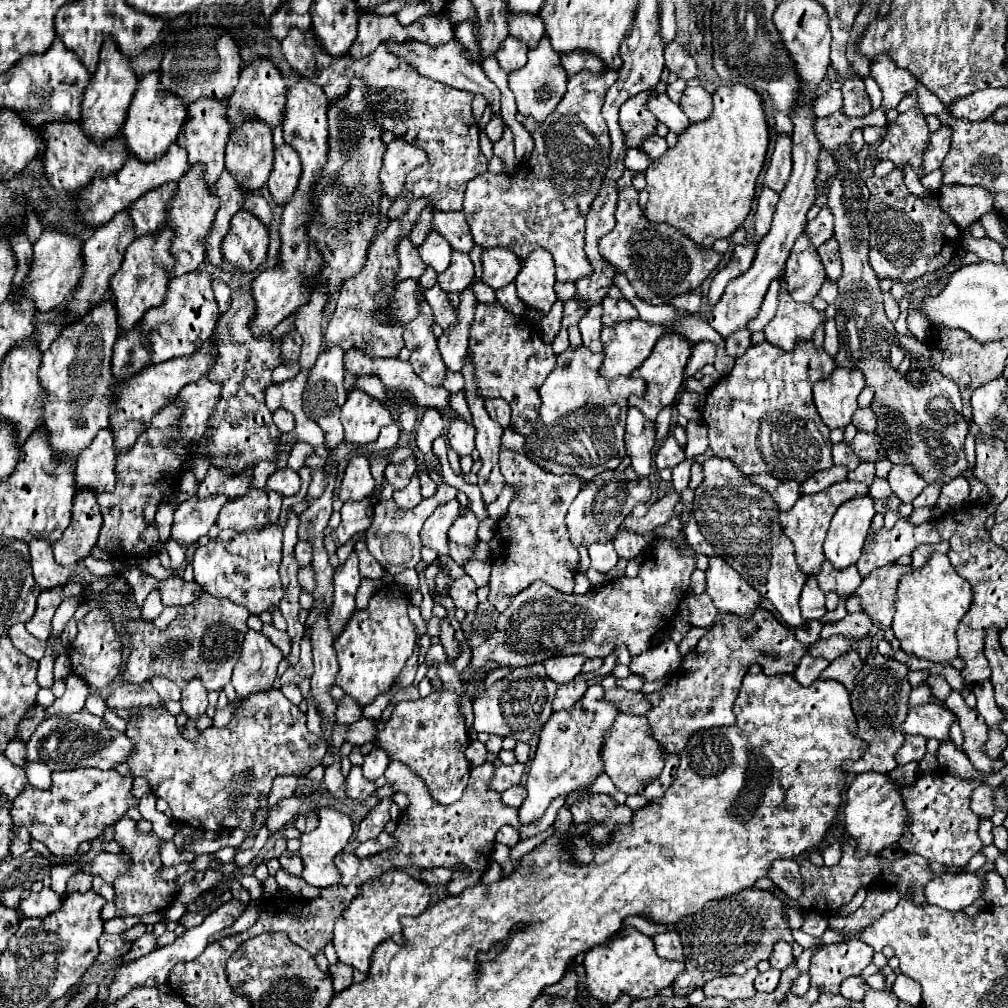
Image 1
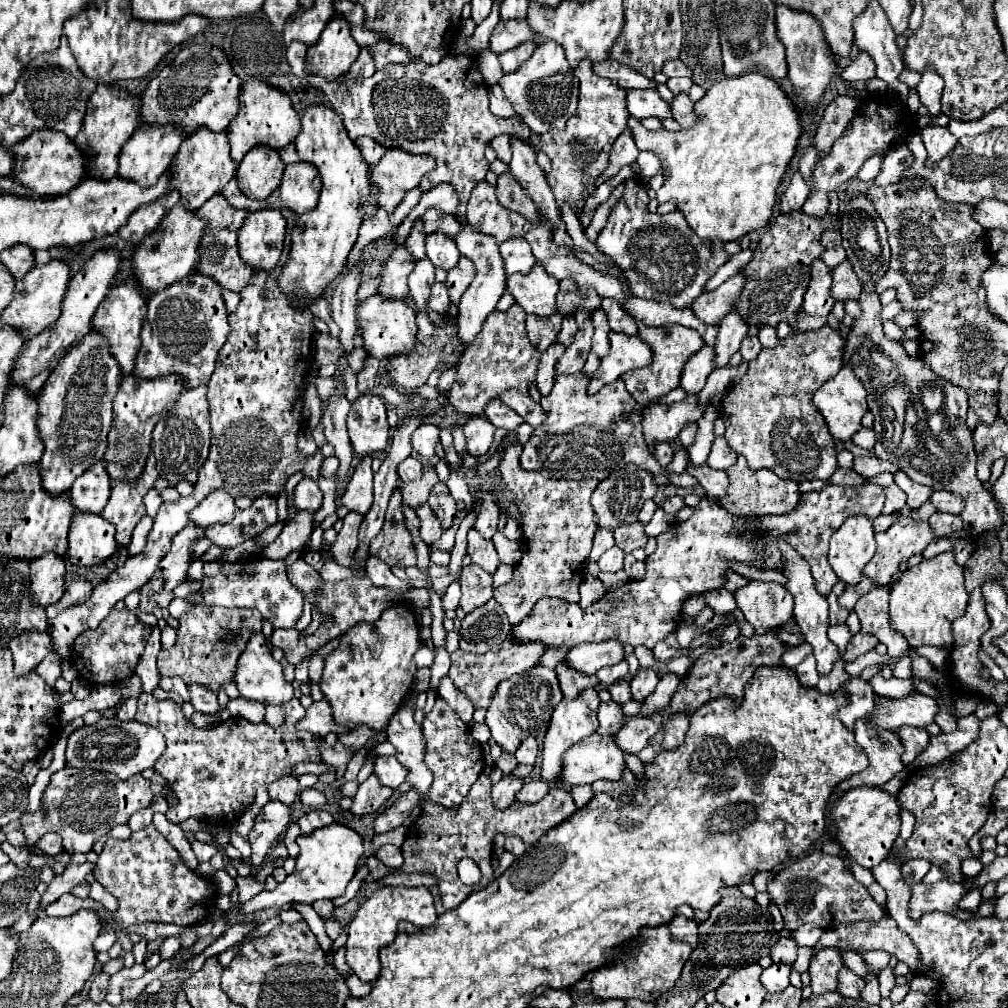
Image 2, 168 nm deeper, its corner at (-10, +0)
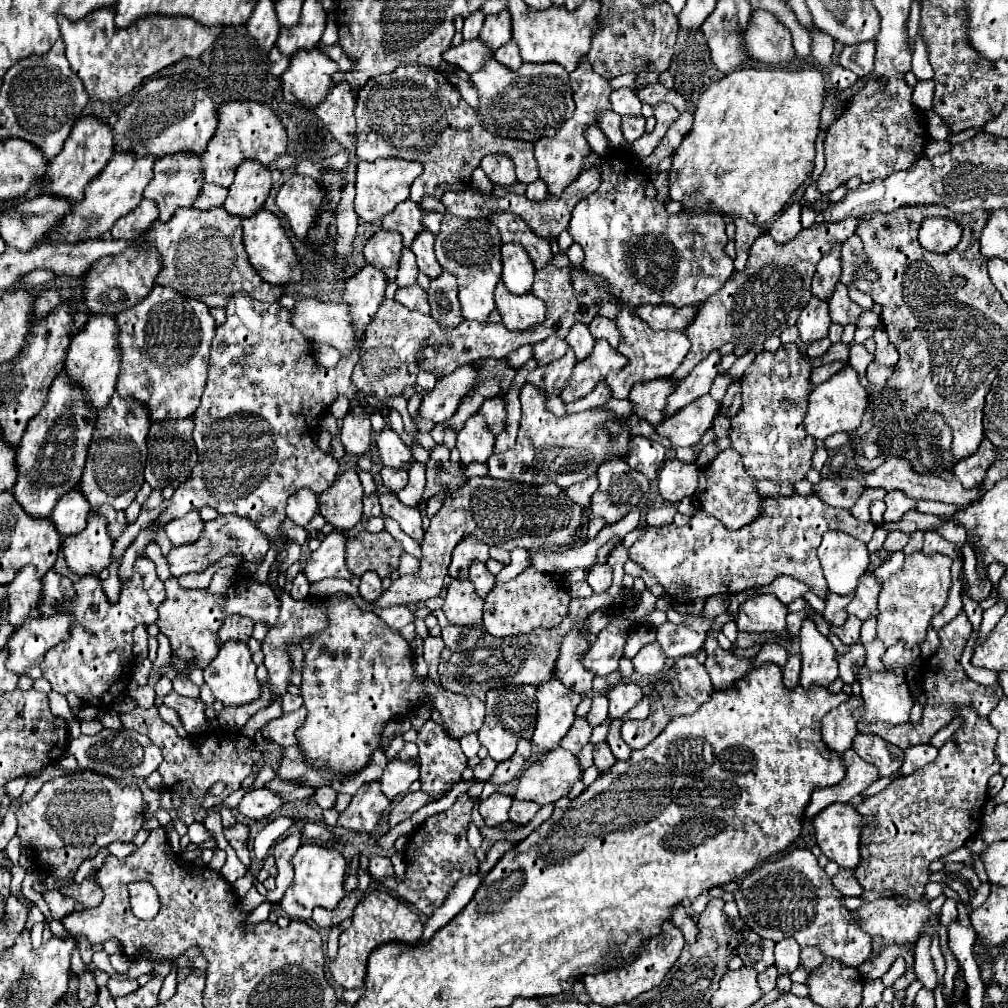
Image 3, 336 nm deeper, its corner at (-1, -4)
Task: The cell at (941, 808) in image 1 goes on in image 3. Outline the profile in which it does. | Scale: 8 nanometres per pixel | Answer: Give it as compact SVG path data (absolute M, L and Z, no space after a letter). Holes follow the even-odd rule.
M963 708L961 718L965 720L963 728L959 728L941 748L939 756L921 770L915 770L909 776L901 776L893 780L883 792L877 796L869 796L857 810L865 816L867 828L863 828L863 854L861 864L855 868L855 878L865 890L895 890L897 898L919 898L925 894L925 886L929 884L929 866L937 858L943 858L949 852L961 848L971 836L981 830L983 822L983 806L989 800L987 782L993 774L1001 770L1001 762L995 756L995 740L997 730L989 724L987 718L977 716L973 708Z

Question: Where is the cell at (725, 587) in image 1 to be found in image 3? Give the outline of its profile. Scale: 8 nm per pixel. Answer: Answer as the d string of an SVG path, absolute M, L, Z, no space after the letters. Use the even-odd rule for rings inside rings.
M765 594L745 600L739 606L739 614L735 622L739 632L747 632L747 634L775 632L787 638L785 616L787 616L787 606L773 594Z

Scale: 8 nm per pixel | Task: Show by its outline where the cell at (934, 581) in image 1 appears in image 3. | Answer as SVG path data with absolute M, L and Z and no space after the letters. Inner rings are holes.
M915 552L911 556L905 556L903 568L883 584L879 594L877 638L883 640L887 648L897 644L899 640L905 642L907 650L925 642L931 618L943 610L949 598L951 562L953 560L943 554L925 556L923 552Z

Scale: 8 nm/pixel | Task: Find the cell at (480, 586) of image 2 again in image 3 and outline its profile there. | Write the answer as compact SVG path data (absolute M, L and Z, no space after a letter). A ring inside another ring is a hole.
M453 578L445 596L443 612L451 624L477 624L483 614L483 598L477 596L469 578Z

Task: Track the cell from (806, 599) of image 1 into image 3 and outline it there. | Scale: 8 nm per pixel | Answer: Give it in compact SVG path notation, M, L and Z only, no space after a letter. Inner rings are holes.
M829 594L825 600L825 610L823 610L823 618L829 626L841 626L847 620L847 612L845 606L853 600L853 596L839 596L839 594Z

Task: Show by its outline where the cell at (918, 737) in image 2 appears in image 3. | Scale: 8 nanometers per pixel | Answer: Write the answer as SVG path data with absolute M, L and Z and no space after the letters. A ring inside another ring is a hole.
M857 734L853 740L853 748L867 762L877 764L879 776L891 776L903 764L903 750L877 734Z

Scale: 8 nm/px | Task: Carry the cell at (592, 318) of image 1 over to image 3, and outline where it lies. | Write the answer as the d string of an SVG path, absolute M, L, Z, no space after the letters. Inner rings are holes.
M577 322L577 326L573 326L573 330L567 336L567 342L573 348L577 360L585 360L593 352L593 346L595 346L595 338L591 336L589 326L583 322Z

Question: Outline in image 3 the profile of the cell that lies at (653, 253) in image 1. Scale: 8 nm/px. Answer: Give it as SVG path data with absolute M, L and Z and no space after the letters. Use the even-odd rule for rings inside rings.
M625 152L615 154L609 154L607 158L591 154L589 162L585 162L585 168L593 164L601 166L601 186L573 208L573 218L569 224L569 234L577 244L581 244L585 252L583 266L587 270L593 270L593 274L605 276L615 296L621 302L631 304L633 308L639 308L643 304L687 306L705 302L735 272L733 260L725 252L725 246L729 242L725 234L725 218L705 210L681 210L679 214L669 214L663 202L645 198L645 176L639 174L637 166L633 166L631 162L637 158L625 156Z

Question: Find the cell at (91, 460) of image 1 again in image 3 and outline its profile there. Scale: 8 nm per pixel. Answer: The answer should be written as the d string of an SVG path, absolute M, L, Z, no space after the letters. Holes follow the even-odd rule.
M75 488L59 498L59 502L53 508L49 518L55 524L55 528L59 530L59 534L65 538L65 536L77 534L85 528L89 512L91 512L91 506L89 506L85 494L79 488Z

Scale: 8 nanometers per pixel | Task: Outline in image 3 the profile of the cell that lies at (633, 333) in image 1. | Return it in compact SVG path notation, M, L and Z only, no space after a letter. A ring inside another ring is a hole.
M597 340L593 354L589 354L589 358L577 362L577 366L573 368L573 376L565 384L565 388L561 392L561 400L573 402L573 400L587 396L599 382L605 380L605 376L609 372L617 372L617 370L625 368L627 362L629 360L621 352L613 350L609 346L609 342Z

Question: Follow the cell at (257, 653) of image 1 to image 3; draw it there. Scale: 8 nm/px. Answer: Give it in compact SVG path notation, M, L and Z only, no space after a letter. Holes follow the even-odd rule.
M225 642L219 648L217 658L205 668L205 682L211 688L213 696L217 700L221 700L225 706L241 706L241 704L249 704L255 702L261 694L261 686L255 674L257 666L251 660L251 652L249 646L245 642Z

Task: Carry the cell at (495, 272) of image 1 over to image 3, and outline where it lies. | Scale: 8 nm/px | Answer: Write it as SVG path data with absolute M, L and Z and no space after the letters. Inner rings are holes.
M503 244L501 246L503 262L503 282L513 294L525 294L531 290L535 266L521 244Z

